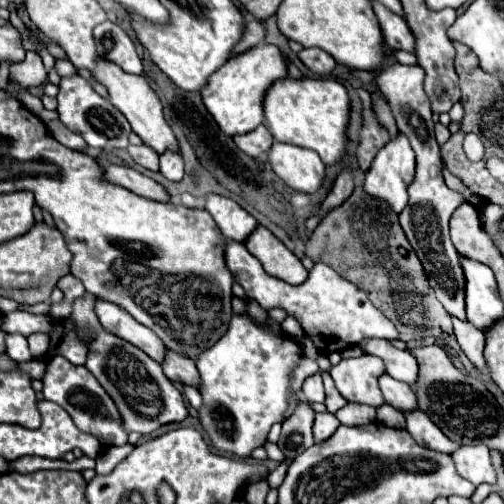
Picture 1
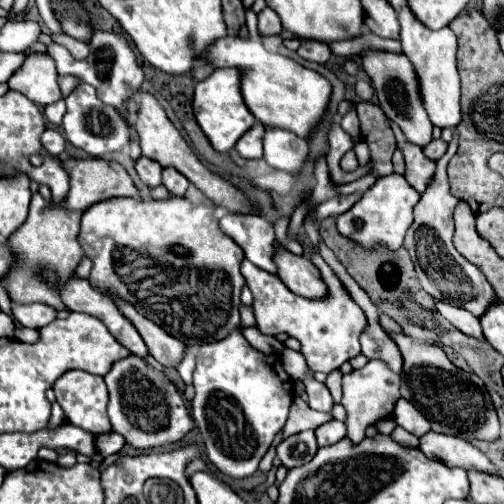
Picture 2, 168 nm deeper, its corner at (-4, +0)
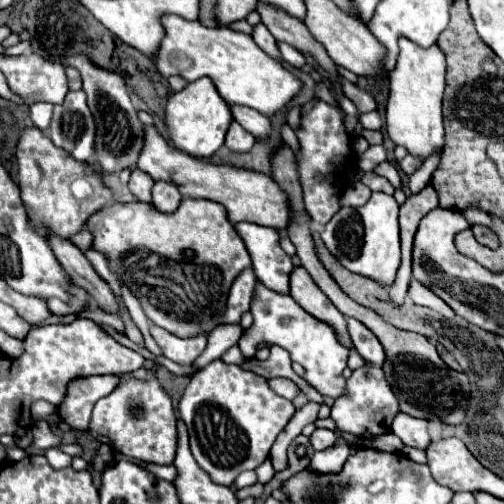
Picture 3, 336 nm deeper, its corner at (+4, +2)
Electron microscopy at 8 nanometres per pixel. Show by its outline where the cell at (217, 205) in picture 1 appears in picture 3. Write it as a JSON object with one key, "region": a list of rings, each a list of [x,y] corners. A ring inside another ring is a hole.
{"region":[[[236,223],[236,231],[246,243],[260,283],[280,295],[288,295],[294,263],[292,257],[286,255],[280,247],[280,233],[276,229],[254,223]]]}

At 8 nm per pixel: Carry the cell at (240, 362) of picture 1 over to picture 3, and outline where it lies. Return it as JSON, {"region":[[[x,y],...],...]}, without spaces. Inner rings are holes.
{"region":[[[218,359],[192,377],[178,403],[178,411],[188,427],[196,463],[214,483],[230,487],[242,471],[256,469],[266,461],[278,433],[292,419],[294,405],[270,391],[264,377]]]}

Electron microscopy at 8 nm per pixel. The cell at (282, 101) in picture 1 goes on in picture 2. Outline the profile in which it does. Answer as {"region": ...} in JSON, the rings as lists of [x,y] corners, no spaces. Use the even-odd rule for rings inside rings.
{"region":[[[250,7],[246,9],[246,23],[250,31],[248,39],[240,39],[240,37],[218,39],[214,47],[206,53],[208,57],[204,61],[212,63],[214,67],[240,67],[244,71],[242,97],[248,103],[248,109],[252,111],[252,115],[256,115],[256,119],[264,127],[284,127],[308,141],[312,133],[316,131],[316,123],[322,121],[328,109],[330,95],[332,95],[330,81],[322,77],[320,73],[306,69],[284,55],[264,51],[260,33],[256,29],[256,13]]]}

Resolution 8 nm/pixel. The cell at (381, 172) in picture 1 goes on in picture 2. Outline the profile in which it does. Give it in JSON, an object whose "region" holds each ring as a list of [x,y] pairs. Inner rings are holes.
{"region":[[[392,173],[388,177],[380,177],[352,209],[338,215],[336,219],[338,231],[364,247],[374,247],[380,243],[388,249],[398,249],[402,247],[406,229],[412,225],[412,207],[416,205],[418,199],[420,193],[406,181],[404,175]]]}

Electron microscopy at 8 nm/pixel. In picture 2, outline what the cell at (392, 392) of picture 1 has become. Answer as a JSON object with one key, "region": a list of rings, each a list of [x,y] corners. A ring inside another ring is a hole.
{"region":[[[402,397],[396,401],[396,407],[394,407],[392,415],[394,415],[394,421],[400,427],[414,433],[416,437],[424,435],[430,429],[428,419],[424,419],[424,415],[420,415],[420,411],[416,411],[416,407],[412,403],[408,403],[406,399],[402,399]]]}

